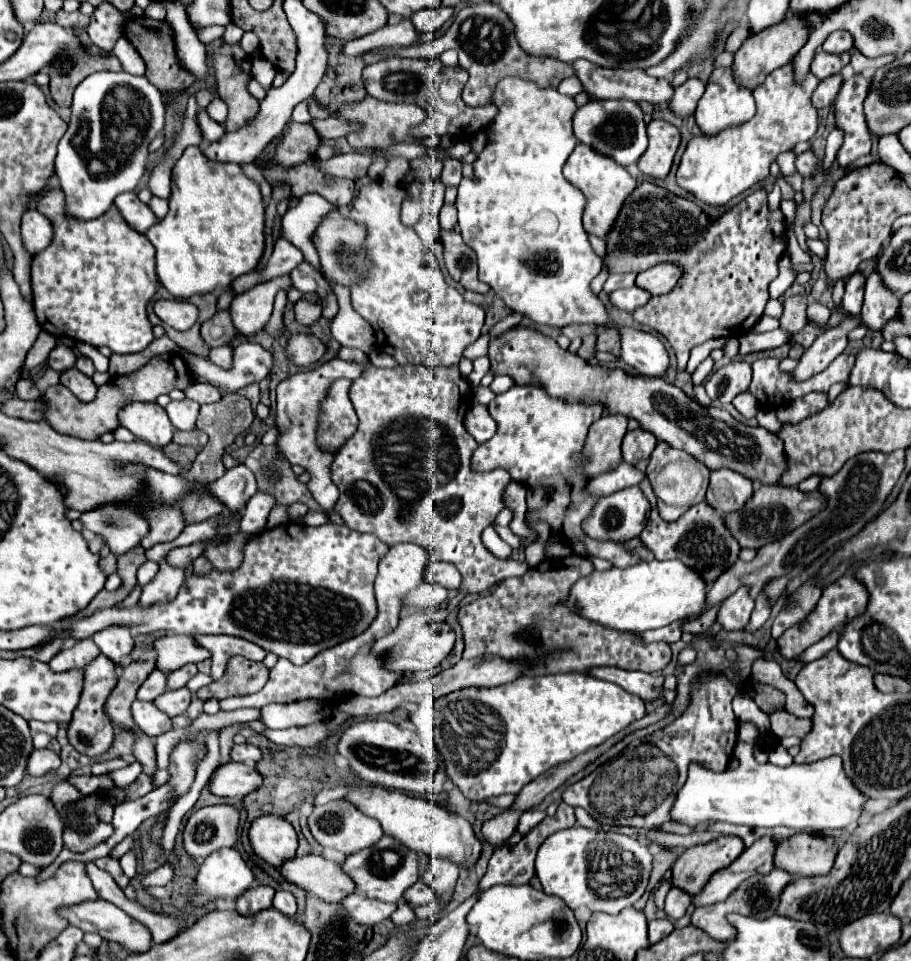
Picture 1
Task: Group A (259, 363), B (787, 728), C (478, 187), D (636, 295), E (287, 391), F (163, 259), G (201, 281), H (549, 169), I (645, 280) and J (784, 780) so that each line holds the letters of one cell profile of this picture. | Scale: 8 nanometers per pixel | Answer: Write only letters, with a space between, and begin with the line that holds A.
A
B
C H
D
E
F G
I
J

